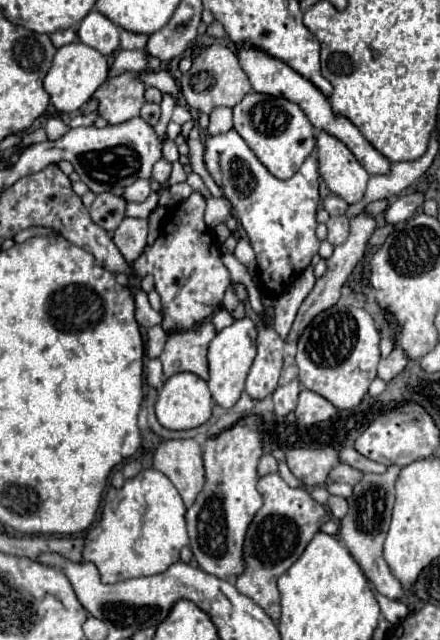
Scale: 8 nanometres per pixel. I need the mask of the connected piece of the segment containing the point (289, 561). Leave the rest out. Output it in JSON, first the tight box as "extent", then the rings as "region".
{"extent":[235,473,331,621],"region":[[[277,473],[265,475],[257,483],[257,491],[263,497],[263,507],[257,511],[251,521],[251,529],[247,529],[243,543],[243,573],[235,577],[235,587],[239,593],[251,597],[257,605],[261,605],[275,621],[279,619],[279,593],[277,579],[301,557],[311,537],[319,531],[321,519],[323,523],[331,519],[331,515],[315,501],[305,489],[289,487]]]}

